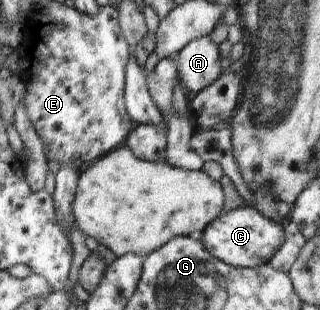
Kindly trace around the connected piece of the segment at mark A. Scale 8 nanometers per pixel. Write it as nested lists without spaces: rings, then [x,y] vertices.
[[[204,36],[190,41],[175,55],[178,79],[186,85],[190,96],[195,96],[195,93],[208,87],[224,72],[220,67],[221,57],[219,56],[218,46],[215,42],[212,42],[210,36]]]

